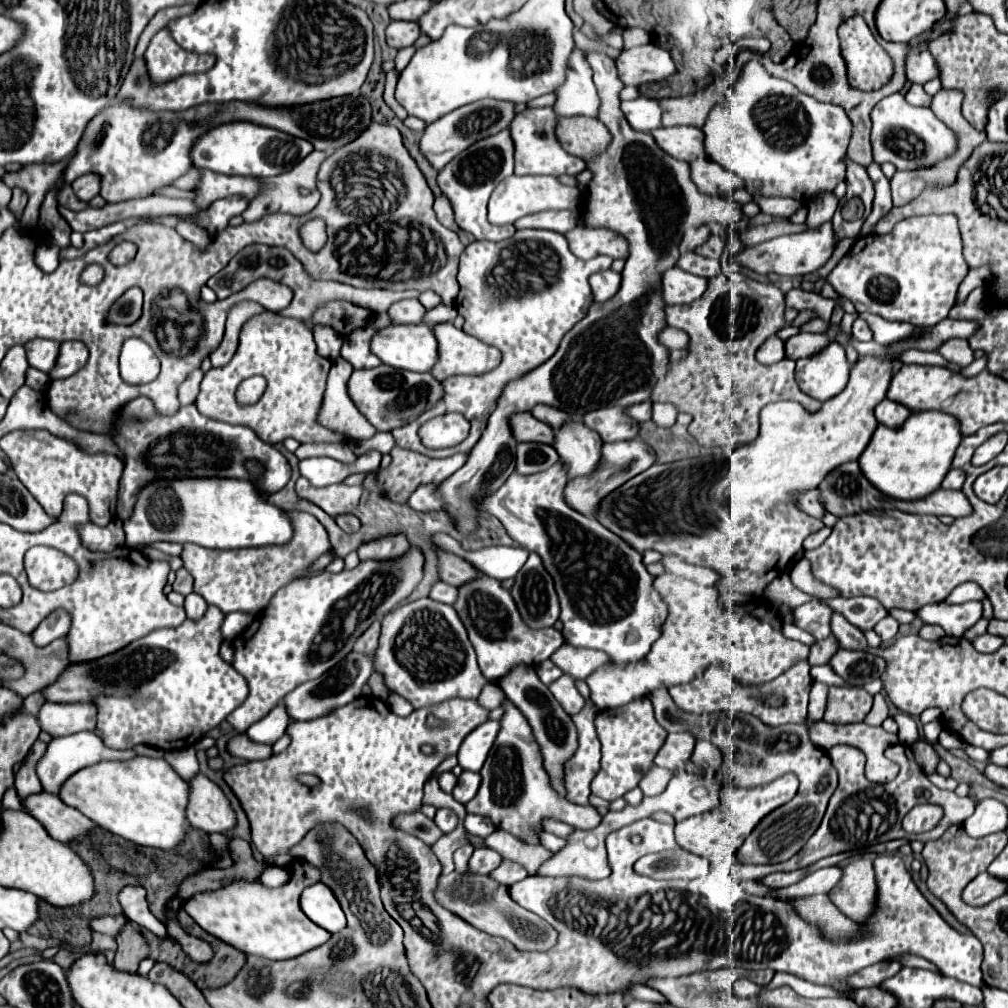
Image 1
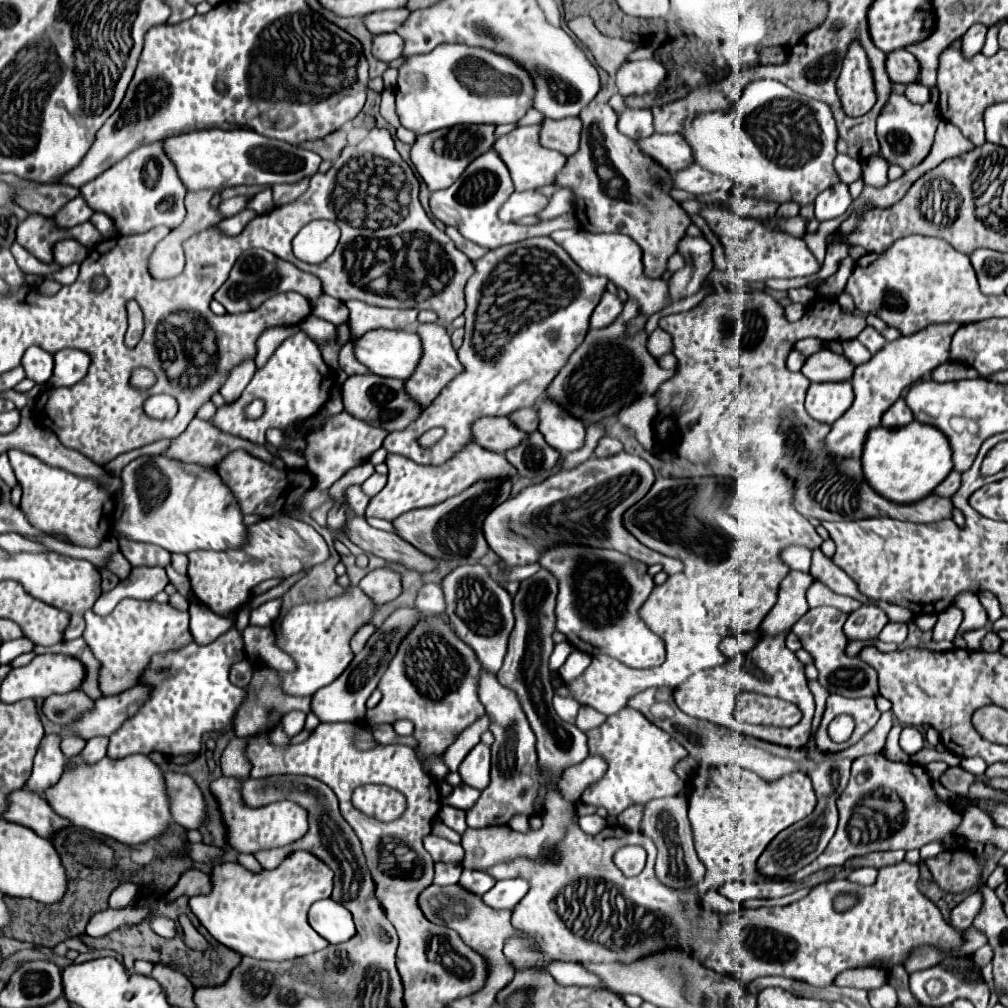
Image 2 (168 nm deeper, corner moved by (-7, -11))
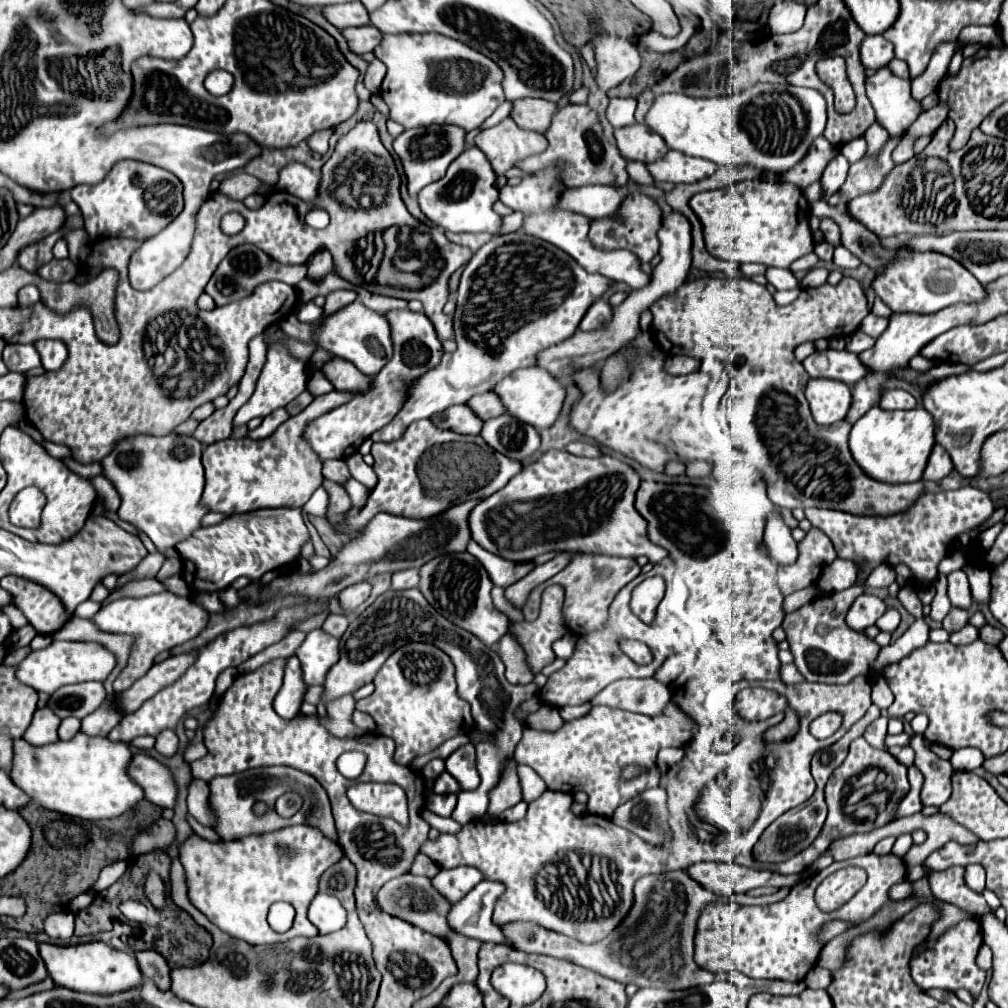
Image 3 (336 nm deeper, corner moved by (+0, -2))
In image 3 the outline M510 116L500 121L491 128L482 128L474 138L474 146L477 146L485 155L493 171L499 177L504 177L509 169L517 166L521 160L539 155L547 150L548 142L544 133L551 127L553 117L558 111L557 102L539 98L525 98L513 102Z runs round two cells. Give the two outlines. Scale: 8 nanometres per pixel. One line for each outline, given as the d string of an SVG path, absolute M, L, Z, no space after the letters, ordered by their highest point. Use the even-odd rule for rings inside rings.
M539 98L519 99L513 105L510 117L516 121L517 126L539 134L548 131L558 111L557 102Z
M509 116L494 127L482 128L474 138L474 146L485 153L495 174L504 177L521 160L547 150L548 142L544 134L522 129Z

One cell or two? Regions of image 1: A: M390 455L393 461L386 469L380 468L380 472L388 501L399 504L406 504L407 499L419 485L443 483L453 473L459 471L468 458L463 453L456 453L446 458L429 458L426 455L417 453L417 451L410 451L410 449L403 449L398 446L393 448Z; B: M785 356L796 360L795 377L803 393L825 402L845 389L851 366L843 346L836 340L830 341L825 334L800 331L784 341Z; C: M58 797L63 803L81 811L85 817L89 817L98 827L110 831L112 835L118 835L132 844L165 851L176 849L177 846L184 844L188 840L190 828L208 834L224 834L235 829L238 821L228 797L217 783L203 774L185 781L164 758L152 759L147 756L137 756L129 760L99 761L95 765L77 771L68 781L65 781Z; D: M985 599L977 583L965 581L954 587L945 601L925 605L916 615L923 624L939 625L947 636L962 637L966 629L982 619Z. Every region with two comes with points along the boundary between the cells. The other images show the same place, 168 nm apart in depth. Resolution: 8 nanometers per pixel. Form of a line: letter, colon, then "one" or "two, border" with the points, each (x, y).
A: one
B: two, border (830, 342), (821, 350), (796, 360)
C: two, border (188, 781), (189, 795), (186, 816), (190, 827)
D: two, border (945, 601), (960, 603), (968, 600), (978, 600), (981, 602)

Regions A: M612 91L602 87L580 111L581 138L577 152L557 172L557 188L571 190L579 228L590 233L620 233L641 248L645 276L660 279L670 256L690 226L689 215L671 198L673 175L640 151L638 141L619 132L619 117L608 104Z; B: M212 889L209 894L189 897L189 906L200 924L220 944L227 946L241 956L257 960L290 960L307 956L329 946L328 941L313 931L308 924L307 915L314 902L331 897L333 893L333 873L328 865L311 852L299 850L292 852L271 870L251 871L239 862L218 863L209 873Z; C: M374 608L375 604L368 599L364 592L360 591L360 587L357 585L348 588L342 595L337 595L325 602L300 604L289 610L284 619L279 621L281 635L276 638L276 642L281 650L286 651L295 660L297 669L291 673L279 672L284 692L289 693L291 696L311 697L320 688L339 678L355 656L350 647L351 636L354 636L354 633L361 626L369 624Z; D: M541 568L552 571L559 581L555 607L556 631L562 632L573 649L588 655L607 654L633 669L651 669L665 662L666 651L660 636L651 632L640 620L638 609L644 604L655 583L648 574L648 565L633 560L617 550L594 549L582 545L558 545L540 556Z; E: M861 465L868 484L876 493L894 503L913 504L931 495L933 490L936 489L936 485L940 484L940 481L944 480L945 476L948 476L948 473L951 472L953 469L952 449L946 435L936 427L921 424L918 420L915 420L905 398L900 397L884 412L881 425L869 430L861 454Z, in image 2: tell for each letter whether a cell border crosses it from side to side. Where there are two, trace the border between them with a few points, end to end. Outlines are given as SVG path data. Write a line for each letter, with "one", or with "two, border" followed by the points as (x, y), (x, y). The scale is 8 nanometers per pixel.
A: one
B: one
C: one
D: one
E: two, border (914, 420), (898, 427), (881, 425)

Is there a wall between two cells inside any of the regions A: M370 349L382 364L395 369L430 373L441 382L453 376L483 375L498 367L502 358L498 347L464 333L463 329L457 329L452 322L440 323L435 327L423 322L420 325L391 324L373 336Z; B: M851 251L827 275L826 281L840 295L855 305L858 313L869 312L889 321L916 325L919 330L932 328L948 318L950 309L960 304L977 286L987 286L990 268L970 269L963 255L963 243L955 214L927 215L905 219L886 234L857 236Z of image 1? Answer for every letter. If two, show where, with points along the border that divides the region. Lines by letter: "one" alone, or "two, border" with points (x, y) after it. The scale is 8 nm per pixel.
A: two, border (432, 327), (439, 349), (439, 357), (431, 372)
B: two, border (969, 268), (957, 287), (956, 303)

